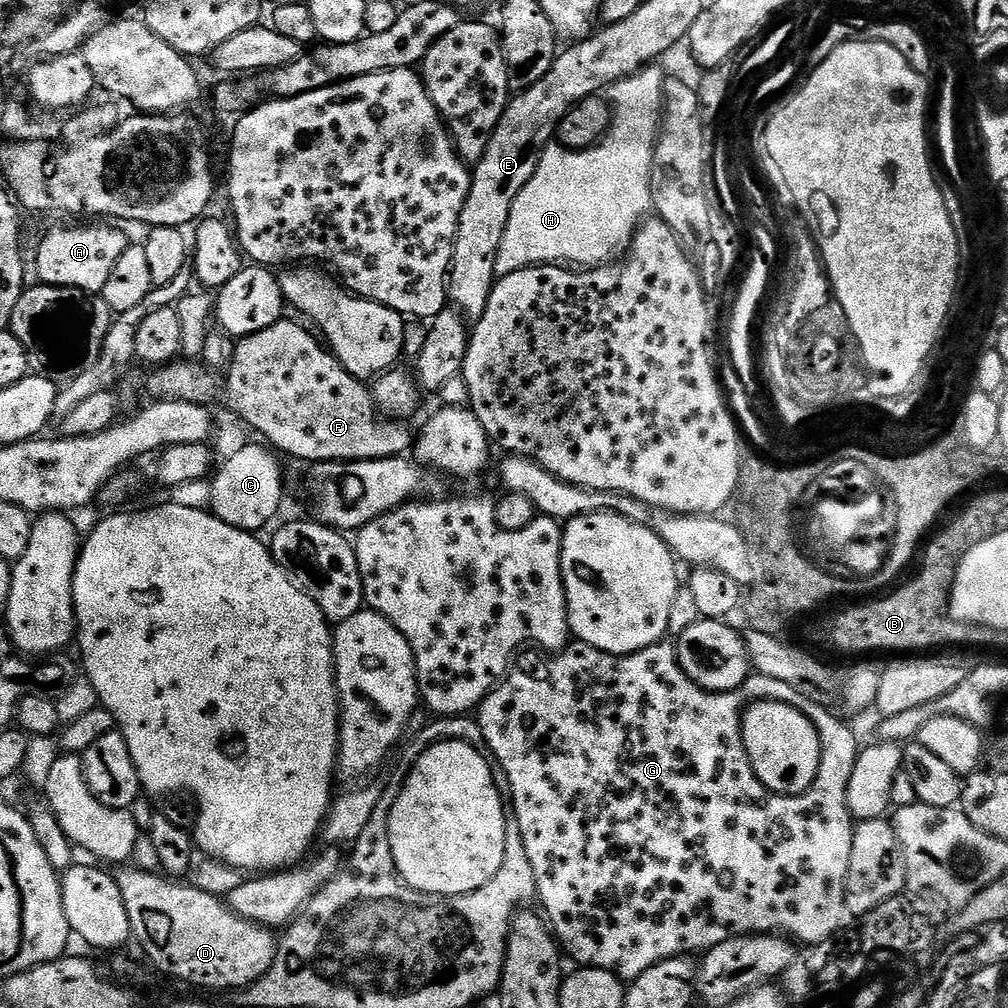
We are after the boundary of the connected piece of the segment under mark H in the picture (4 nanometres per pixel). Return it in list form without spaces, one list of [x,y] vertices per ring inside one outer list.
[[[649,66],[635,76],[628,76],[611,85],[612,126],[596,147],[574,152],[553,142],[540,153],[534,178],[530,178],[530,182],[522,186],[522,194],[514,198],[510,222],[506,222],[506,234],[502,234],[502,246],[498,246],[497,277],[542,264],[603,266],[627,253],[636,229],[653,211],[652,170],[656,158],[656,138],[660,134],[665,83],[666,76],[656,66]]]

